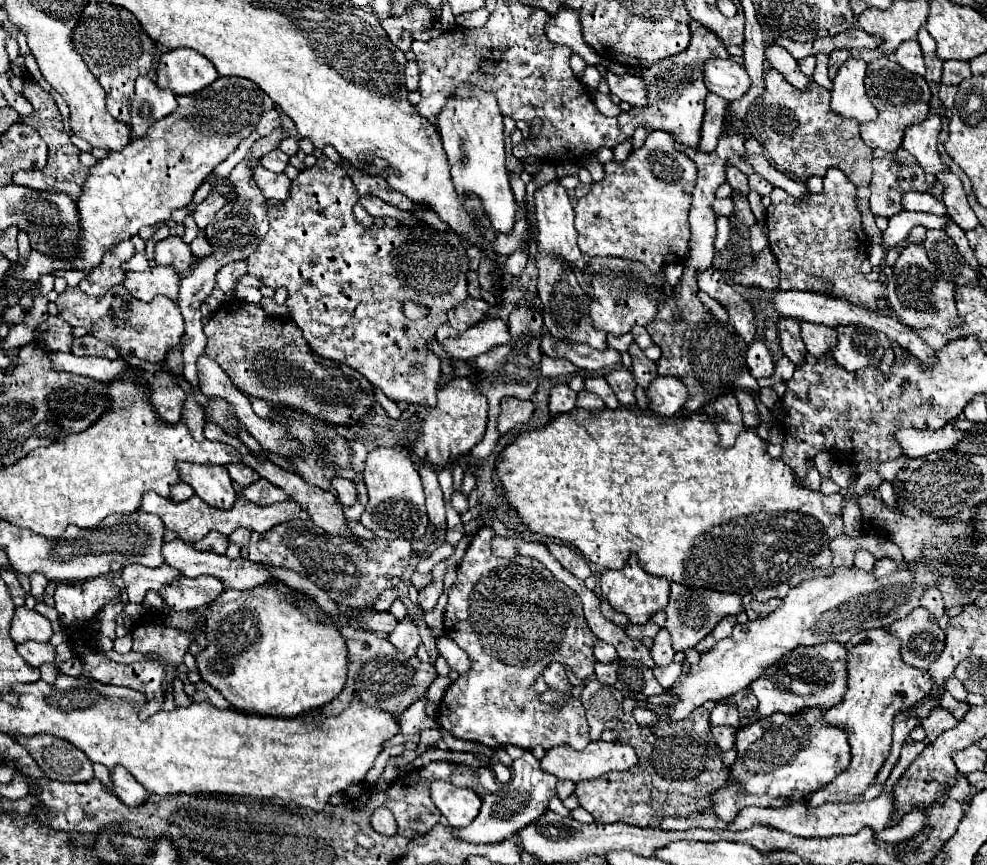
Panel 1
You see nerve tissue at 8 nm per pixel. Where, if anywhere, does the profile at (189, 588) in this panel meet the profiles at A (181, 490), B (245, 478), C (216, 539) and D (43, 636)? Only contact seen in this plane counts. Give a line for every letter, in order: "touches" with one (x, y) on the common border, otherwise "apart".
A: apart
B: apart
C: apart
D: apart

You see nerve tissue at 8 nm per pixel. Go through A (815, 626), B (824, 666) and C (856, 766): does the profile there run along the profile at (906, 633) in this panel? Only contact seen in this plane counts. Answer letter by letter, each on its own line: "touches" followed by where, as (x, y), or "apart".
A: touches (902, 617)
B: apart
C: touches (901, 653)

